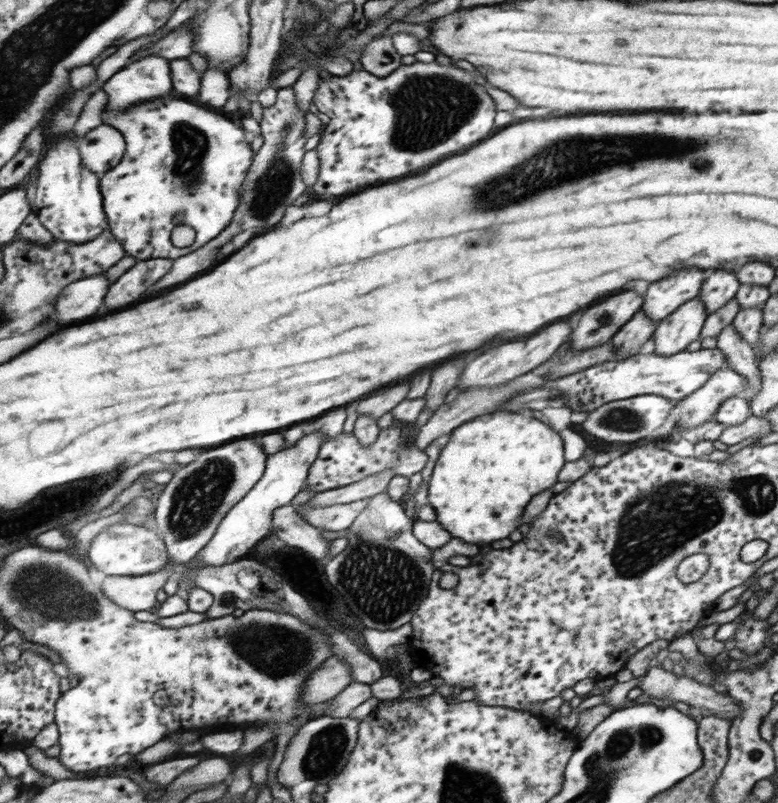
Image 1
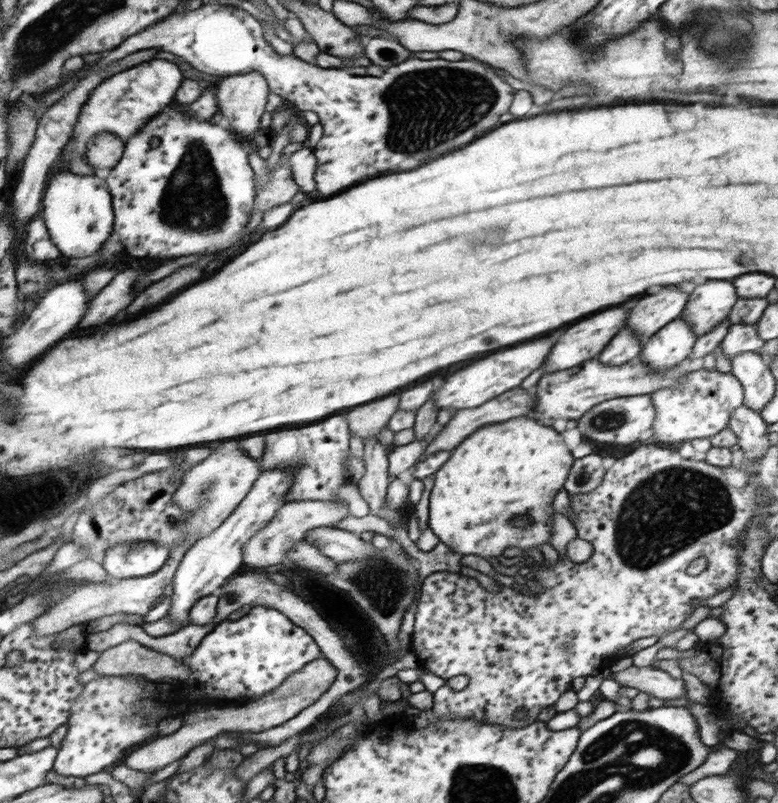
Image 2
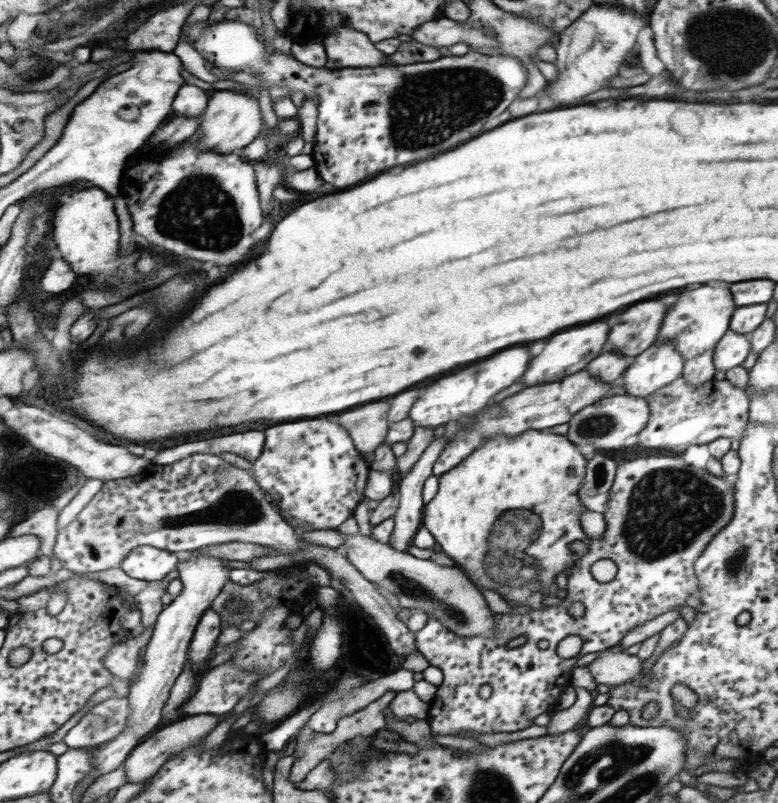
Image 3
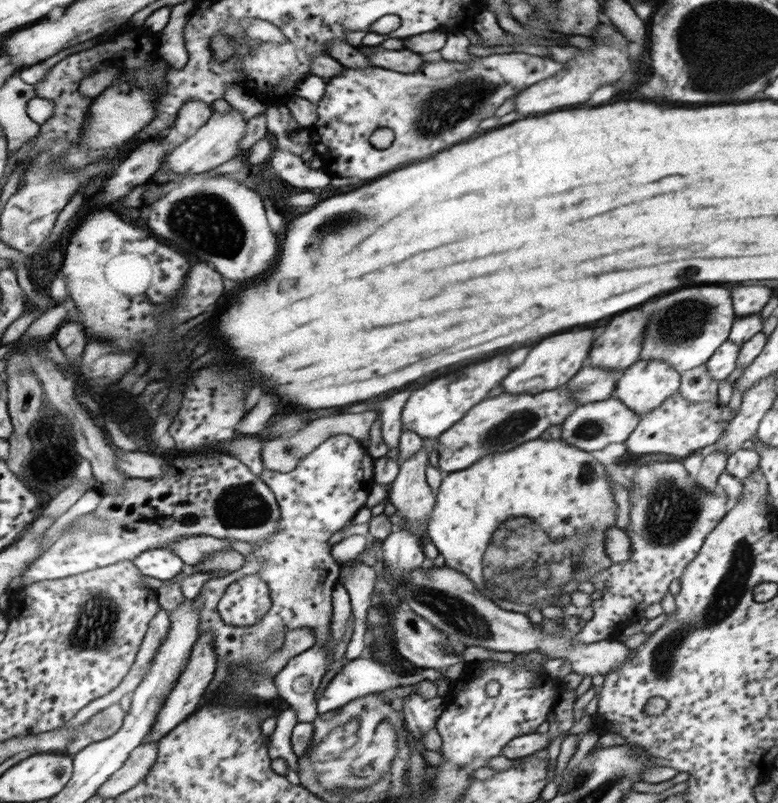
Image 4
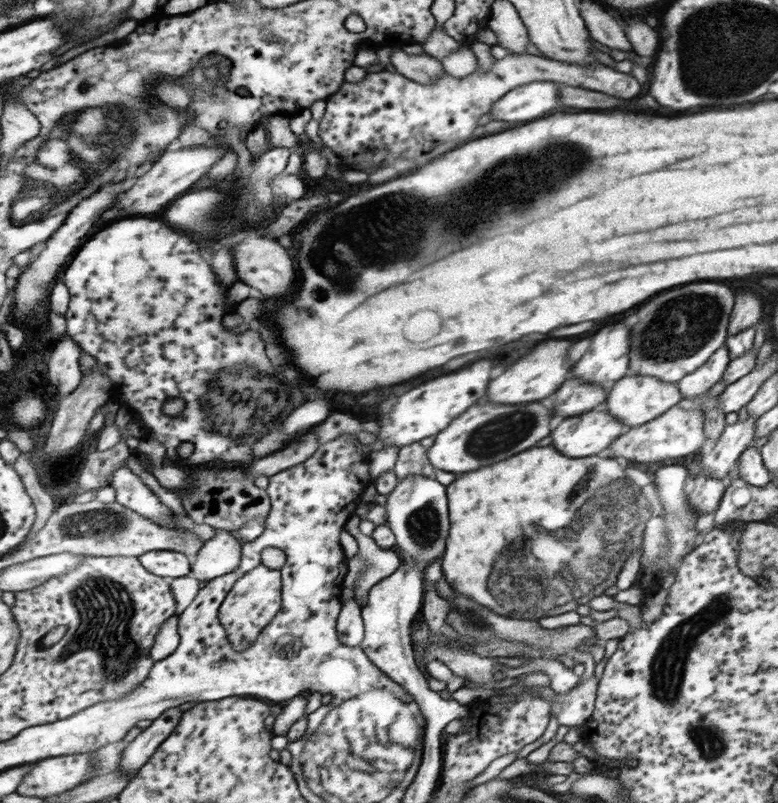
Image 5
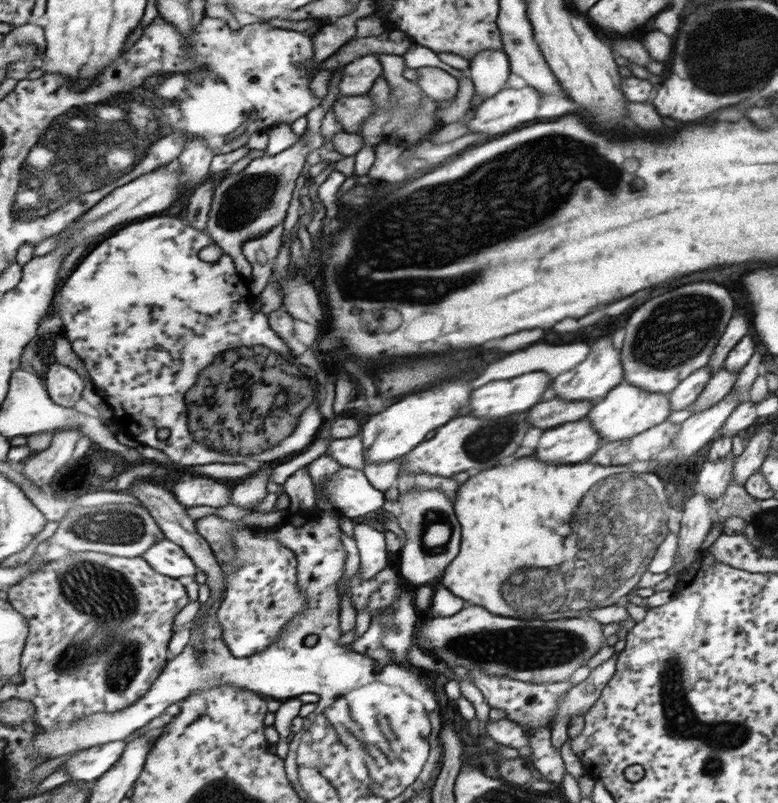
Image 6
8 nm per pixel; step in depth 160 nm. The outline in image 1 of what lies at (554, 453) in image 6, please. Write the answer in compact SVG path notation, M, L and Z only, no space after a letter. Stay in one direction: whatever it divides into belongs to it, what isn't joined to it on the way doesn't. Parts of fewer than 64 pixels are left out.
M640 394L636 397L611 401L589 411L587 418L577 429L605 442L635 444L635 440L647 438L647 434L653 436L653 432L665 422L669 408L671 408L671 404L661 395Z

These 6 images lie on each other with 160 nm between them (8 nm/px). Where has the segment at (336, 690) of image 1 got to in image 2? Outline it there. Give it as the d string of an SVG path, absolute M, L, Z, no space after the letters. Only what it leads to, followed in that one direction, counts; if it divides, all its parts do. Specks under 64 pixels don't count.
M321 656L302 668L300 672L292 674L280 688L260 700L239 708L213 708L213 710L205 710L205 712L189 712L187 716L183 716L185 724L179 731L168 736L159 736L153 742L132 751L124 764L143 772L159 772L169 764L179 761L179 758L183 758L195 746L207 742L209 738L223 734L223 730L231 732L231 734L259 733L271 730L271 728L296 718L303 710L314 705L333 686L337 677L338 672L331 661L325 656Z

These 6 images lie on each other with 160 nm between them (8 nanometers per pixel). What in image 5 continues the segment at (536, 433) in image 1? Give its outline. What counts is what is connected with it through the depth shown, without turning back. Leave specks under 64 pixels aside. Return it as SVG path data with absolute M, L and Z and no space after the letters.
M551 444L549 446L543 446L543 448L533 448L533 450L523 450L521 454L515 454L515 456L511 456L511 458L507 458L507 460L503 460L503 462L497 462L497 464L493 464L493 466L482 466L476 468L475 470L460 473L456 475L454 480L445 486L445 494L448 508L448 520L449 520L449 529L447 529L447 534L445 537L445 554L442 556L442 569L444 570L444 578L452 588L455 593L461 593L469 598L472 598L477 604L481 606L486 606L489 610L492 610L495 614L512 617L515 619L521 619L525 616L528 619L538 620L540 615L543 616L555 616L565 612L569 612L576 609L577 605L588 605L590 599L594 596L599 596L605 594L605 590L609 590L609 586L615 585L617 582L617 574L621 574L621 566L625 566L625 559L629 558L629 554L631 550L636 547L640 547L642 549L642 538L641 533L642 529L645 528L645 524L649 524L651 522L651 518L655 515L655 512L651 512L646 510L646 506L649 503L643 500L640 489L635 488L635 486L631 483L628 483L626 479L624 479L623 467L621 467L615 459L612 458L601 458L597 457L597 455L593 455L592 457L583 457L583 458L569 458L567 455L561 454L561 452L556 451Z

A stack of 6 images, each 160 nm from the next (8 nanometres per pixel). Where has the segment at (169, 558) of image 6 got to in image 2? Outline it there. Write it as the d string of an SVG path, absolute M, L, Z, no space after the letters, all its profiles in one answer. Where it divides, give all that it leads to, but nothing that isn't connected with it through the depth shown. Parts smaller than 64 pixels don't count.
M159 541L117 543L106 552L101 564L108 574L119 579L149 576L164 568L170 551Z

